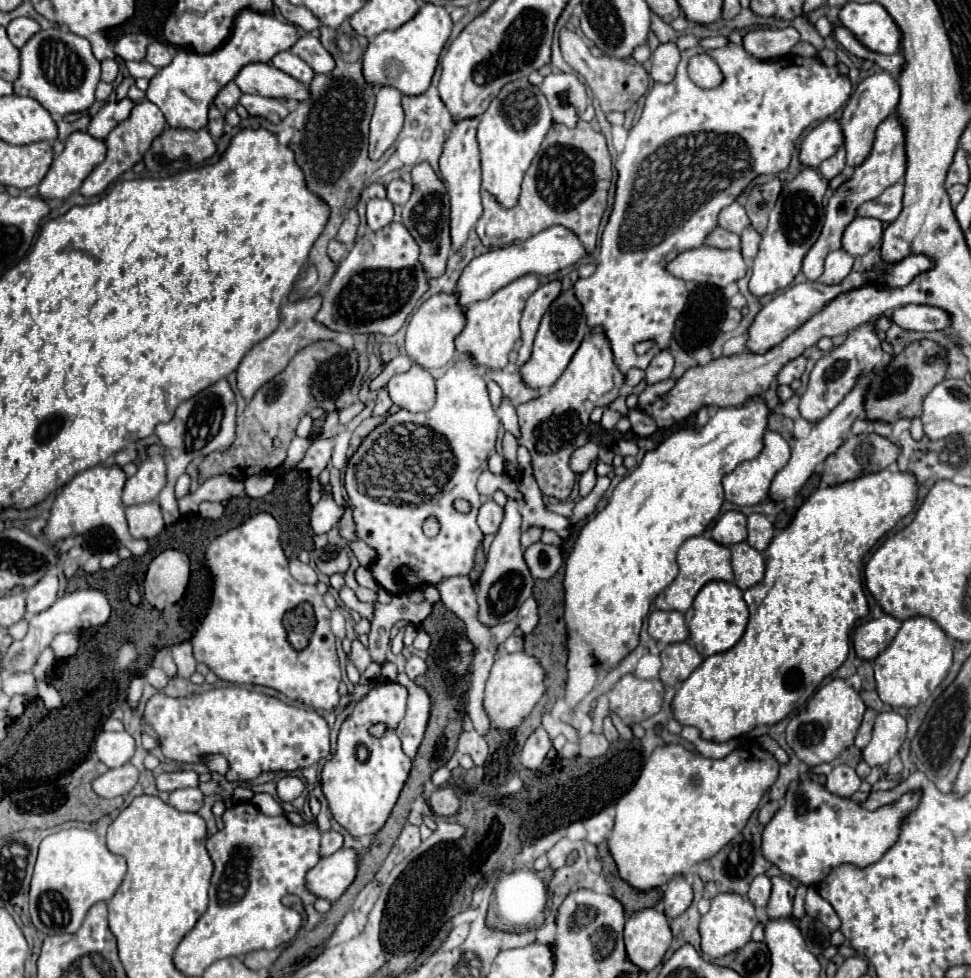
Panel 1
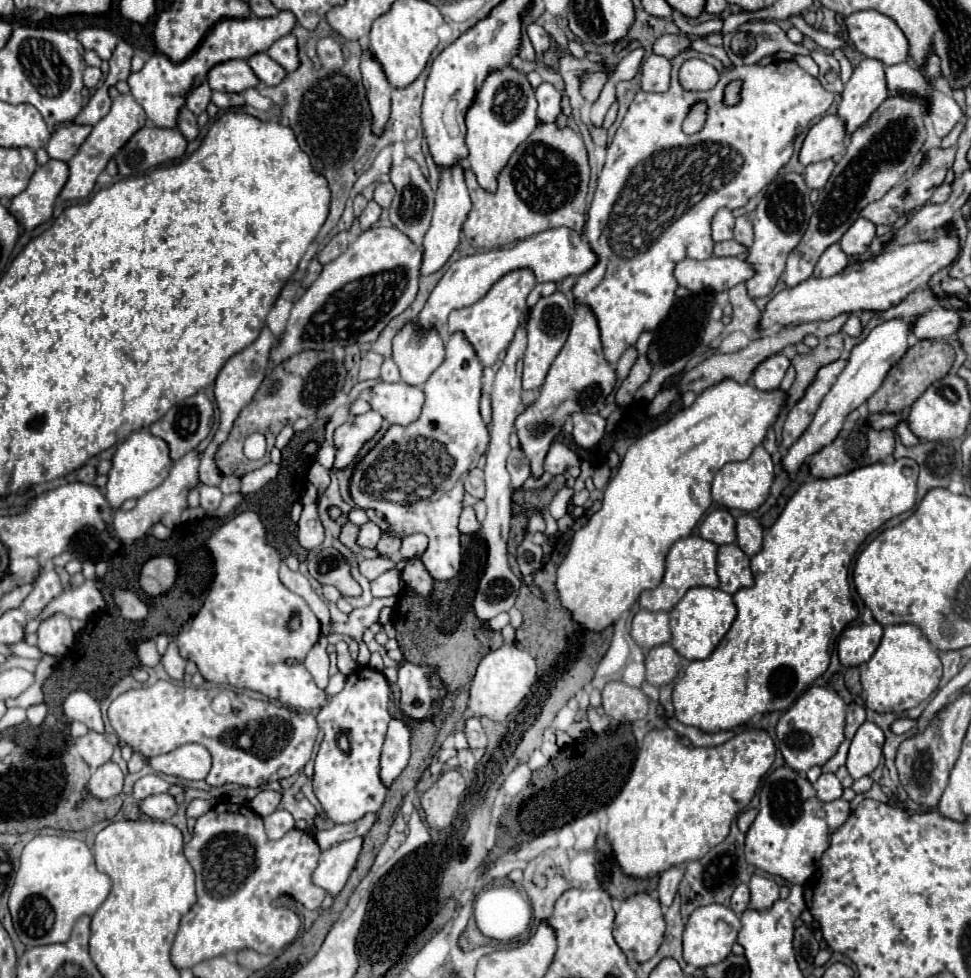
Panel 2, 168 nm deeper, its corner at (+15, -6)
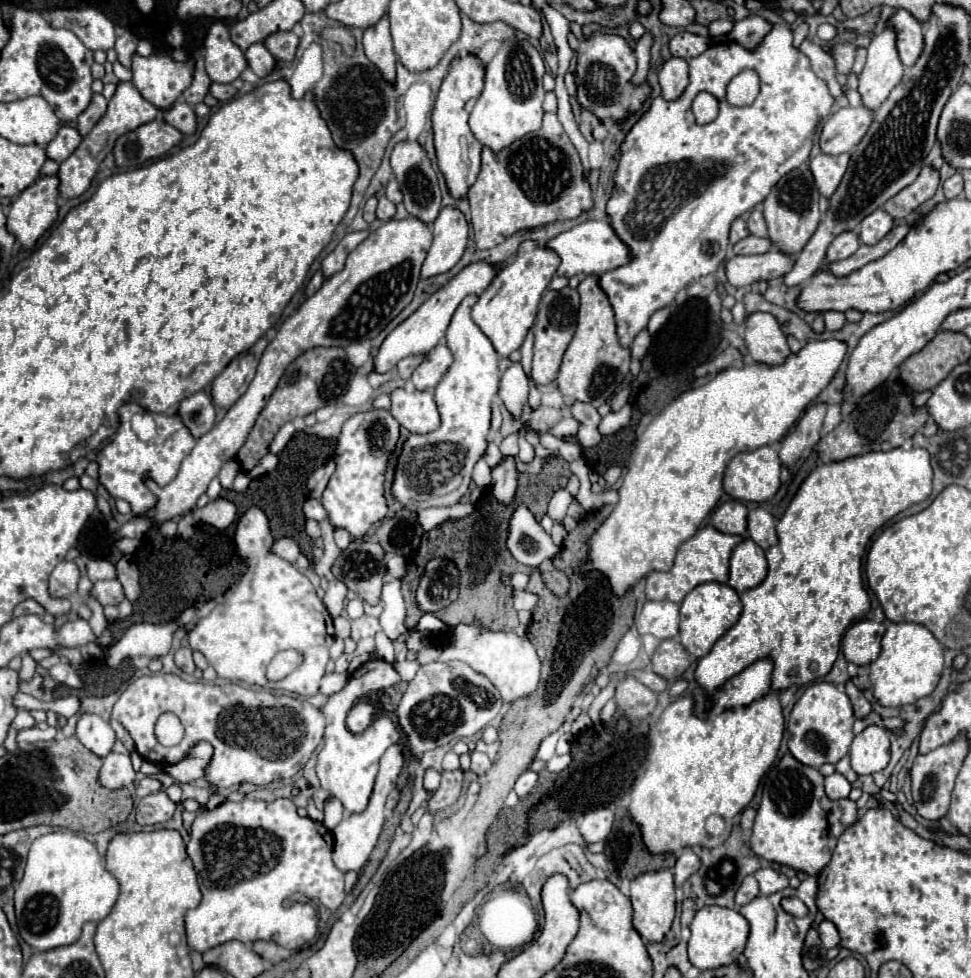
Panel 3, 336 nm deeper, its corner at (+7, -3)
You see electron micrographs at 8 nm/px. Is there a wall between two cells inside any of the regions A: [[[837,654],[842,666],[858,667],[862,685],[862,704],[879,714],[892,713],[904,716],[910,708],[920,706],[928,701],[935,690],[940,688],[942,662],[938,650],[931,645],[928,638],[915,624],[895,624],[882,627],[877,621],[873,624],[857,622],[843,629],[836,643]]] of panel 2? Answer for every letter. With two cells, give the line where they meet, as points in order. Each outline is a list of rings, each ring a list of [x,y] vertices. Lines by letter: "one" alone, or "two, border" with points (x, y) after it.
A: two, border (884, 627), (880, 642), (875, 651), (867, 661), (861, 663), (858, 667)

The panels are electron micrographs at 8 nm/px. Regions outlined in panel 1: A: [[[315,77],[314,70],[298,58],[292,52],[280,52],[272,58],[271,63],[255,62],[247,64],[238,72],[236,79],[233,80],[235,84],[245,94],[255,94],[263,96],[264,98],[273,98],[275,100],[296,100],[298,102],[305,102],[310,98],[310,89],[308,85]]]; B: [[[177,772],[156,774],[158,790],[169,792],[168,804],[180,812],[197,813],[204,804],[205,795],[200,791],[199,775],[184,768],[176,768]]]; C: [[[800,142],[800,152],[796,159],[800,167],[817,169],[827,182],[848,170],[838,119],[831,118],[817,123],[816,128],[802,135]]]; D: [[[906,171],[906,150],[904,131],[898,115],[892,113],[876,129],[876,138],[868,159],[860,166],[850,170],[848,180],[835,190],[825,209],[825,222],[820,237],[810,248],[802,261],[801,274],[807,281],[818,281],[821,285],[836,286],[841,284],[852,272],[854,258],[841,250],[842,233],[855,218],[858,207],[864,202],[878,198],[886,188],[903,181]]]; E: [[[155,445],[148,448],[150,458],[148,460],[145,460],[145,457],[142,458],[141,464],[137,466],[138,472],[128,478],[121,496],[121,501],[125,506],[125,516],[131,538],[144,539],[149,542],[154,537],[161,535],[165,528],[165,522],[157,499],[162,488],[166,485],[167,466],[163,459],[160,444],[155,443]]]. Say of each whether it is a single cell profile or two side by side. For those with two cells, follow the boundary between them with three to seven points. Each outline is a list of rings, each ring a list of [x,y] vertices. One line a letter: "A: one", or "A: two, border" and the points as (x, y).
A: two, border (271, 62), (276, 68), (285, 71), (307, 85)
B: two, border (197, 787), (182, 787), (169, 792)
C: two, border (842, 147), (830, 155), (817, 169)
D: two, border (840, 249), (832, 251), (824, 259), (823, 270), (817, 278), (818, 280)
E: two, border (156, 501), (140, 503), (125, 507)

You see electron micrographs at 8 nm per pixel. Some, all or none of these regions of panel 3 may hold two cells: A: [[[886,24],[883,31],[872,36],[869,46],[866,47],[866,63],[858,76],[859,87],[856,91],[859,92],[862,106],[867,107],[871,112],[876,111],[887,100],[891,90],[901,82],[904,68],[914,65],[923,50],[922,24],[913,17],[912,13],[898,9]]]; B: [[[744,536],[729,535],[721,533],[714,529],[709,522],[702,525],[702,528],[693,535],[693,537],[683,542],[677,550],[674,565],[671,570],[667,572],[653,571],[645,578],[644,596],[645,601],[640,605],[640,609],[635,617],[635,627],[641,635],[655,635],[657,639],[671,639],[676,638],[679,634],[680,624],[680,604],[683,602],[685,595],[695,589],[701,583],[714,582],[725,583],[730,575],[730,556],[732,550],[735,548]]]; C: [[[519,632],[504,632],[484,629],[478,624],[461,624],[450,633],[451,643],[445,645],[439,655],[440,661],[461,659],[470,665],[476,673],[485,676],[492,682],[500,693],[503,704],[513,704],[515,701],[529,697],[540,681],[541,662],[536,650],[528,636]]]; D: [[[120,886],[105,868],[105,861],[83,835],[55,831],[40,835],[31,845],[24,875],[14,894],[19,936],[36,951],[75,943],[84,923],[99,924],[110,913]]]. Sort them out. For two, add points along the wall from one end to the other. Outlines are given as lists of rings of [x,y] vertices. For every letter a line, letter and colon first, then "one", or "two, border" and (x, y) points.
A: two, border (886, 27), (889, 25), (895, 31), (896, 52), (904, 67)
B: two, border (645, 600), (665, 599), (679, 604)
C: one
D: one

